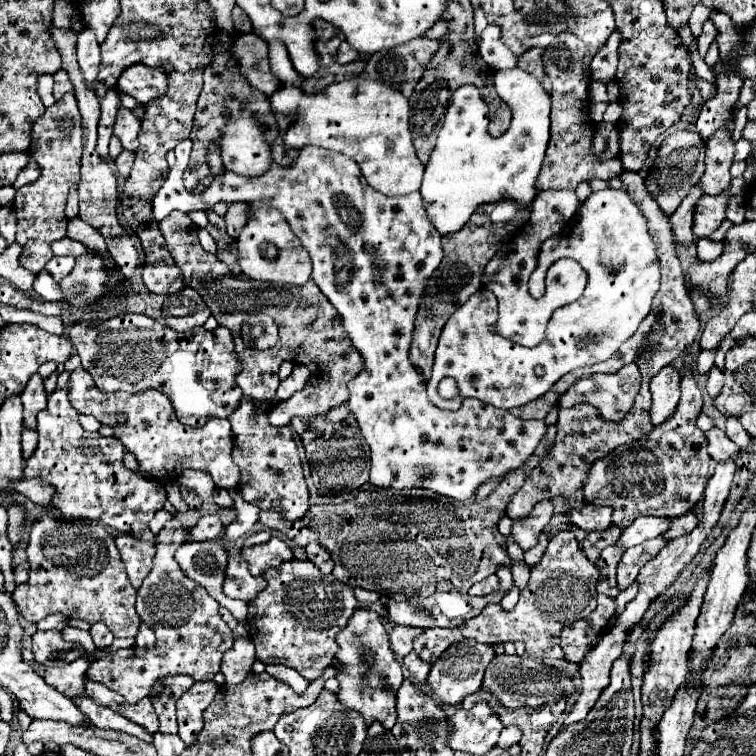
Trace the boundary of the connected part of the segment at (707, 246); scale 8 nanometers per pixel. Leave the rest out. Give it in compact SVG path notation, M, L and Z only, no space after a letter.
M696 239L696 249L698 249L698 257L708 261L708 259L716 259L722 253L722 243L712 241L712 239Z

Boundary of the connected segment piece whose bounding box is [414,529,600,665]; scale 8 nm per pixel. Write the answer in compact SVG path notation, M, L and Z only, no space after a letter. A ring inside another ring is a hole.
M558 531L550 541L542 555L542 559L530 569L530 581L526 589L520 593L520 599L512 611L504 611L500 603L490 603L484 611L472 619L468 619L460 627L446 629L424 629L414 639L414 653L428 665L436 663L440 655L462 639L474 639L488 645L500 645L506 641L522 641L526 653L534 659L564 659L564 651L560 647L560 631L564 625L574 623L590 615L596 609L596 583L598 569L578 547L578 541L572 531Z

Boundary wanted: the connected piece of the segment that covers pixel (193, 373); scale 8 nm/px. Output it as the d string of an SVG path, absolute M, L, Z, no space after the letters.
M122 313L106 321L76 321L68 327L68 337L76 347L76 353L82 359L82 367L94 377L96 385L102 391L126 391L126 393L140 393L144 389L160 389L172 401L172 407L178 419L184 425L202 427L208 417L228 417L238 401L242 399L240 387L236 387L236 373L240 371L240 361L234 353L232 333L226 327L216 327L214 331L206 331L204 327L194 327L192 331L172 331L168 325L158 323L146 315Z

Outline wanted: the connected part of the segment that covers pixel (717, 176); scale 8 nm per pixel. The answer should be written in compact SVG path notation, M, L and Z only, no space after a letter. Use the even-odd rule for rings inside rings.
M724 129L716 131L706 143L706 171L700 177L700 187L708 195L720 195L720 191L728 189L730 165L734 157L732 137L726 135Z

